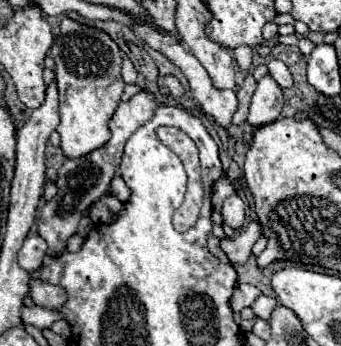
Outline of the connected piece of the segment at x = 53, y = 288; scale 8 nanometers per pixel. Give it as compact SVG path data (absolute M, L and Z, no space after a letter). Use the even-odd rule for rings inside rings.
M40 278L30 280L30 298L44 308L60 308L66 302L66 290L58 284L50 284Z

